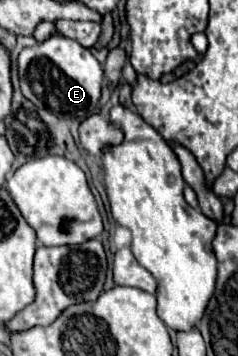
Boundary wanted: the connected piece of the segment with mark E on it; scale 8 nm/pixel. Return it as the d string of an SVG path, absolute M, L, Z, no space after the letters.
M51 36L49 40L25 48L19 54L19 84L23 96L31 100L37 108L49 110L61 120L79 120L97 112L97 102L101 98L103 66L97 58L83 48L77 40L65 36Z

